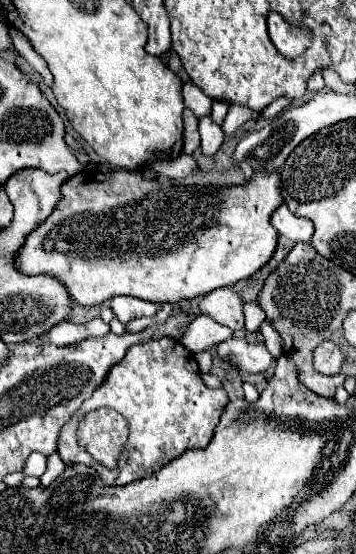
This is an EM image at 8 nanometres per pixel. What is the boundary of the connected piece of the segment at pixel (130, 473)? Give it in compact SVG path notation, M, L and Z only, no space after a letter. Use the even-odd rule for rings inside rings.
M167 336L159 340L147 340L129 348L125 358L109 370L105 382L89 400L81 404L69 424L61 428L57 452L63 462L81 462L93 466L107 486L125 486L159 472L167 462L175 460L185 450L205 448L213 438L213 430L225 404L225 390L209 390L203 384L193 354L177 344L177 340ZM103 406L117 410L129 422L129 440L115 470L105 468L93 456L89 456L89 452L79 446L77 438L77 426L85 414L91 412L91 408Z

